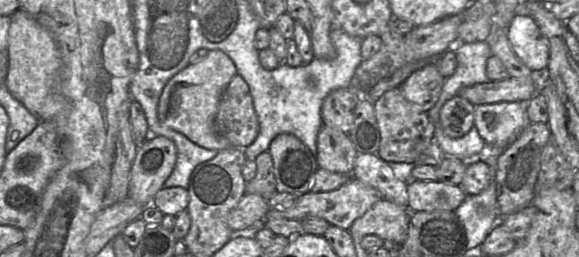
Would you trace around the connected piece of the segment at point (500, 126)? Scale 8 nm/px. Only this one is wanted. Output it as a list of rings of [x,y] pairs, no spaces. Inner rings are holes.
[[[498,102],[476,105],[474,126],[492,148],[505,149],[529,125],[528,102]]]

